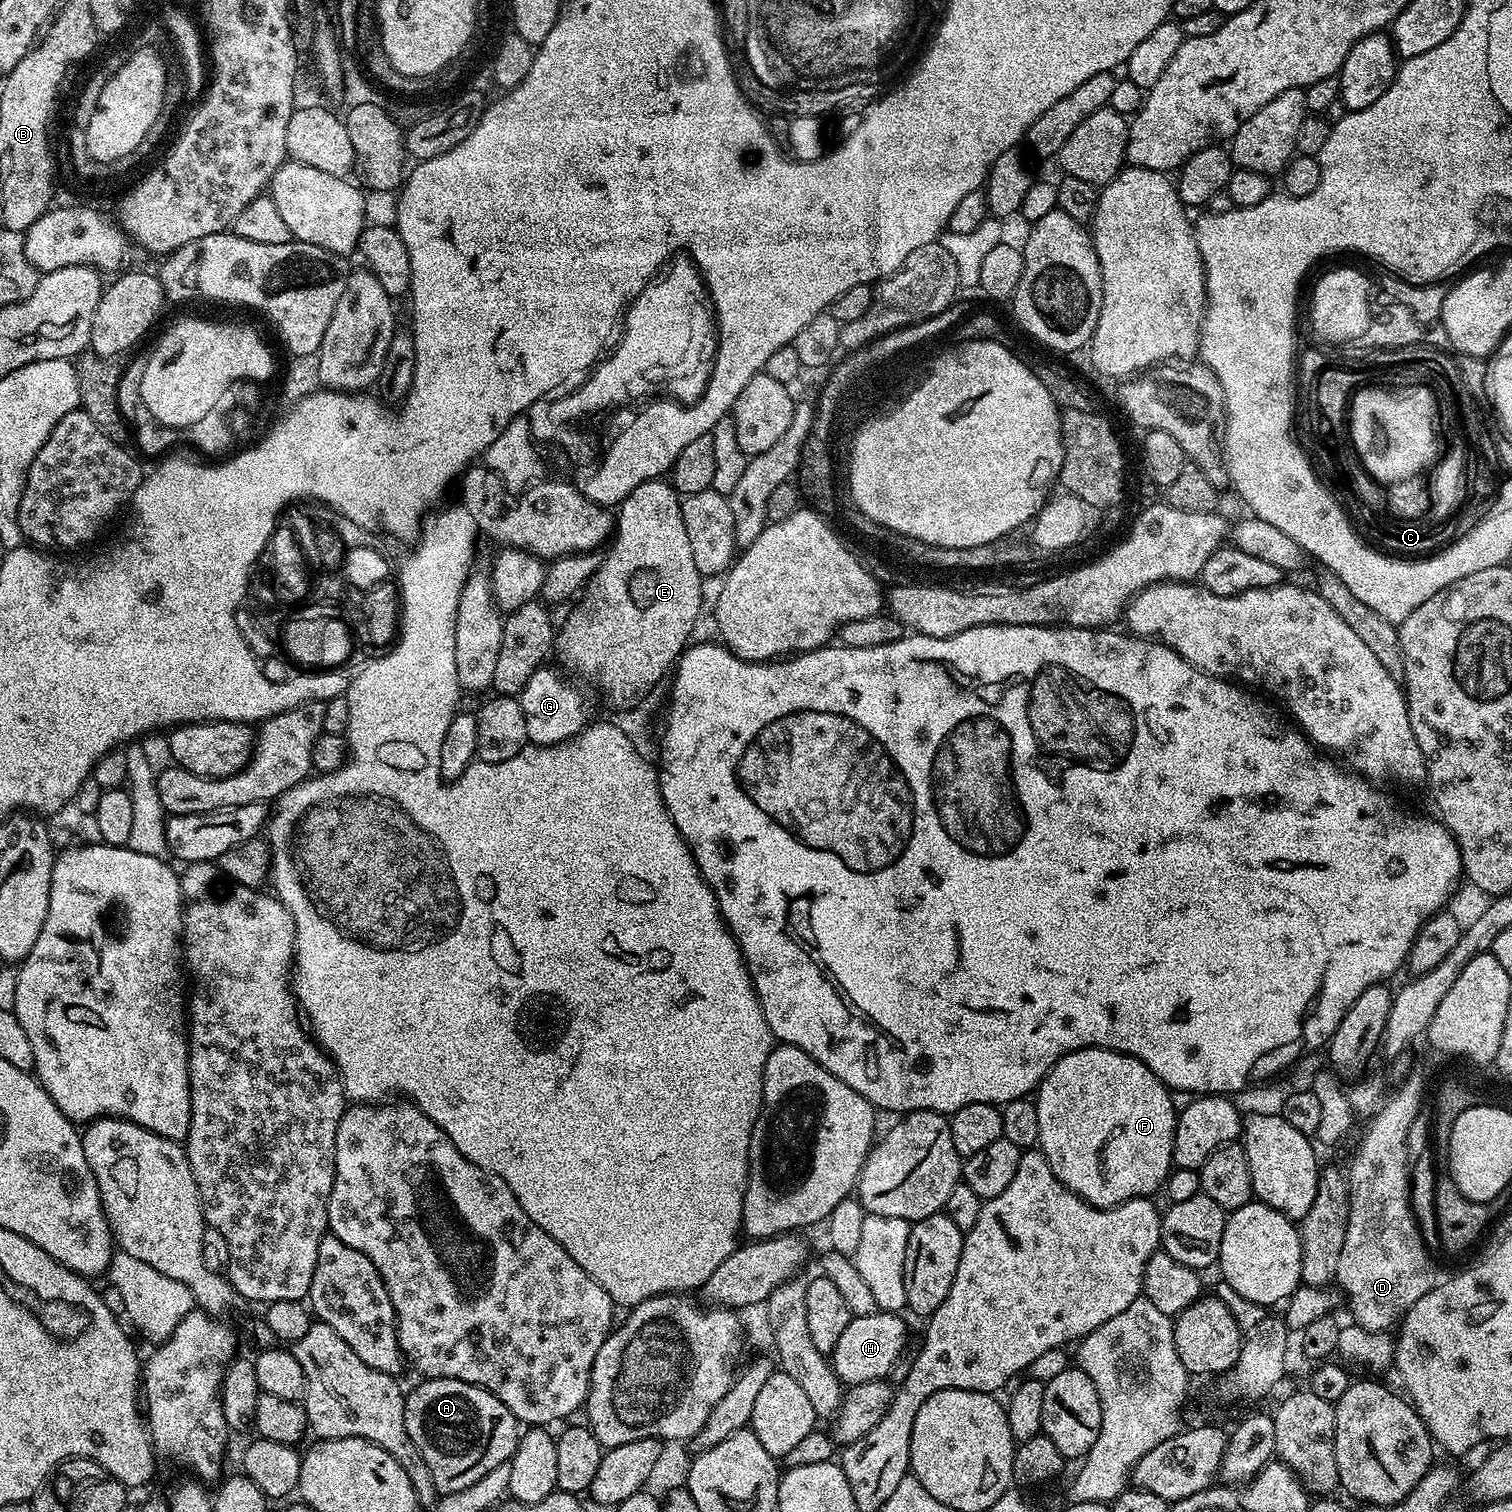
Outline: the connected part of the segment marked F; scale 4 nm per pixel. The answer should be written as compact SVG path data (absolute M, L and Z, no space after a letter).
M1083 1048L1077 1052L1071 1052L1045 1074L1044 1081L1034 1093L1034 1099L1038 1110L1039 1151L1044 1153L1046 1162L1050 1162L1050 1170L1054 1170L1059 1180L1074 1194L1081 1196L1087 1204L1093 1204L1095 1208L1113 1208L1119 1204L1125 1204L1128 1200L1151 1197L1153 1195L1151 1192L1159 1193L1163 1189L1164 1181L1168 1179L1168 1173L1174 1167L1172 1147L1178 1109L1172 1105L1172 1092L1165 1088L1164 1083L1142 1062L1138 1062L1127 1052L1111 1052L1109 1048Z

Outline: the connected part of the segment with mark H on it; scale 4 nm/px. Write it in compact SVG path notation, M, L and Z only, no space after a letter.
M879 1310L869 1316L852 1317L830 1354L830 1363L841 1385L851 1386L871 1380L883 1380L889 1375L901 1359L900 1351L904 1348L904 1318L895 1312Z

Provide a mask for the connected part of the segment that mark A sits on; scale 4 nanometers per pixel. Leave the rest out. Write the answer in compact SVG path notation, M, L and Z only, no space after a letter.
M454 1378L421 1381L404 1397L406 1434L418 1446L418 1454L426 1458L441 1493L466 1490L478 1478L486 1478L494 1466L511 1461L522 1432L516 1415L493 1392Z

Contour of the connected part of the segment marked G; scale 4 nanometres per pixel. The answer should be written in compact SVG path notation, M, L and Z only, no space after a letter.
M541 666L537 672L530 674L530 682L521 690L518 697L522 706L522 714L526 714L526 734L528 744L562 744L571 740L589 723L588 700L580 688L571 684L555 667Z

